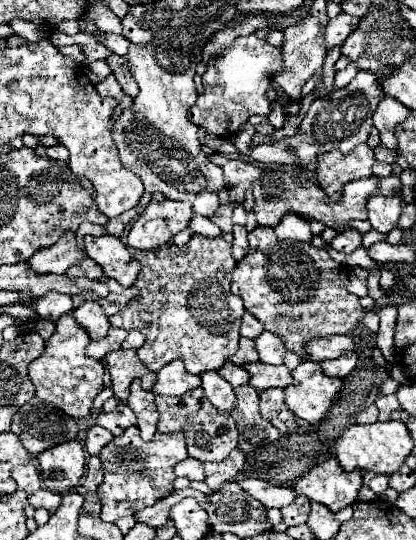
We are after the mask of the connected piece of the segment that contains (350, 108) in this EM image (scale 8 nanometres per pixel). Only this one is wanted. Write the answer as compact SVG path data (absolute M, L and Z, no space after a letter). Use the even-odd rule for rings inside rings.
M358 71L358 75L352 79L350 85L336 89L332 95L316 97L314 103L310 105L308 113L304 115L298 131L294 137L280 139L278 143L272 145L258 145L252 147L250 159L258 163L278 163L278 165L300 165L306 171L316 169L316 159L324 151L338 149L340 153L350 153L356 145L366 143L372 127L372 113L384 97L382 87L378 85L376 77L372 77L370 71ZM292 147L294 153L288 153L286 149Z

